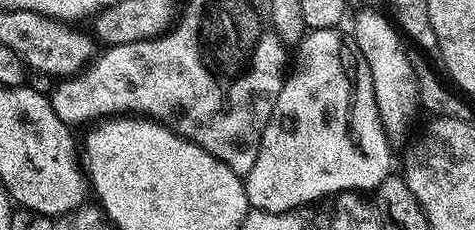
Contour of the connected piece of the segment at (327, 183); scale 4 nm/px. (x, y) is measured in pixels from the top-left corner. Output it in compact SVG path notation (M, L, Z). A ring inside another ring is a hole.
M339 28L335 29L313 29L304 34L304 40L300 42L296 53L296 66L291 66L290 72L285 76L284 86L276 100L276 106L272 112L272 118L268 120L268 125L262 135L262 143L258 151L258 159L254 159L254 167L243 178L244 190L248 196L248 203L252 209L261 209L271 213L285 213L291 209L301 209L304 205L319 202L321 199L331 198L337 193L347 193L349 191L374 191L393 172L392 169L392 149L388 146L390 142L389 134L384 131L384 124L380 121L378 103L374 95L374 83L370 75L370 67L366 59L360 54L359 49L347 36L340 34Z

